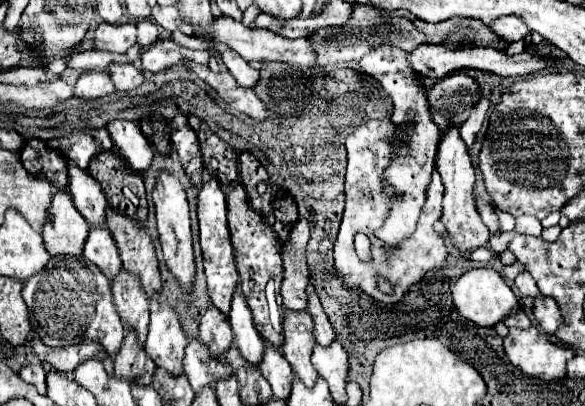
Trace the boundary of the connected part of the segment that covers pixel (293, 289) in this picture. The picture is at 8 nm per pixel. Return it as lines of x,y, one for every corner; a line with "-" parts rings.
300,217
288,235
288,241
282,245
284,261
284,279
280,295
286,309
302,311
306,309
306,285
308,285
308,265
306,265
306,243
310,237
308,219

